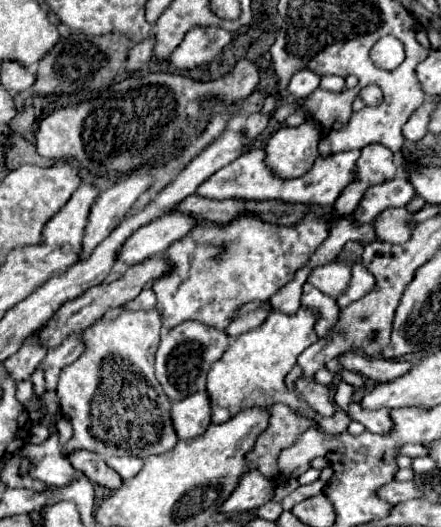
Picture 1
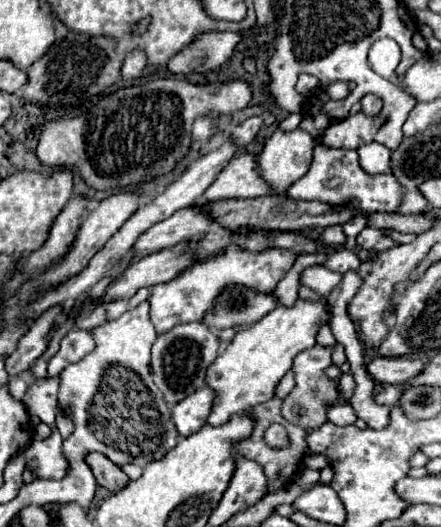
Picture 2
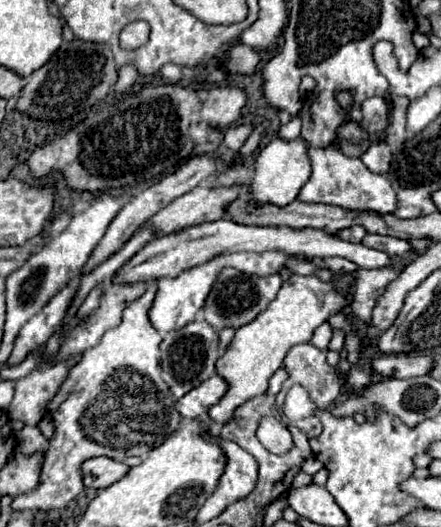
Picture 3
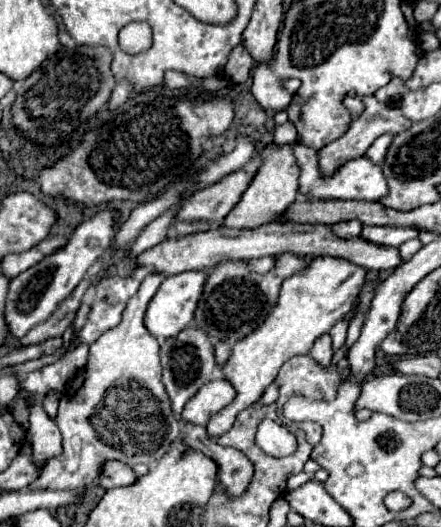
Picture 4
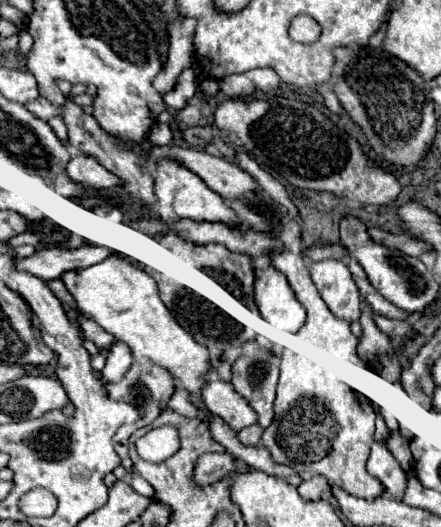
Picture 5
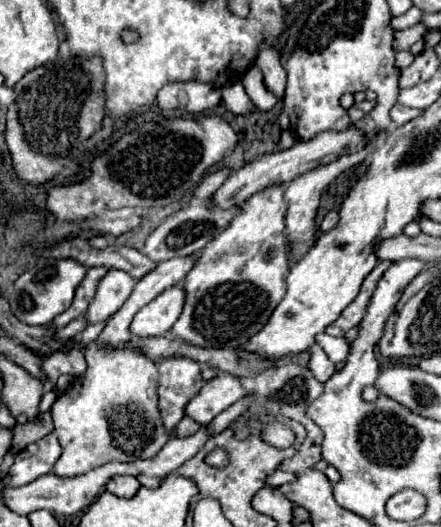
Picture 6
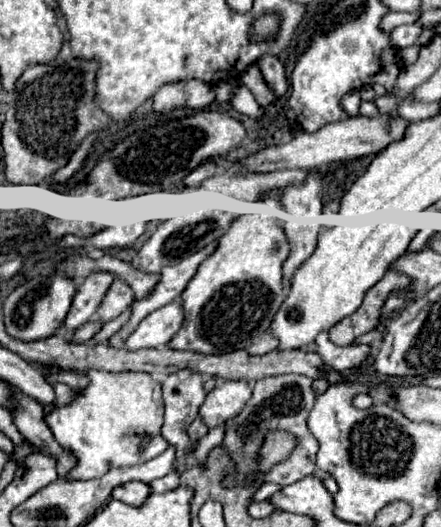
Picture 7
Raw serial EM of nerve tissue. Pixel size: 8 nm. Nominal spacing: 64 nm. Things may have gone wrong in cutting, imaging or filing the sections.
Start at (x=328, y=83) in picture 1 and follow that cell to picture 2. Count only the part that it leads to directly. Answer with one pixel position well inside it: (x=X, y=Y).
(x=337, y=91)

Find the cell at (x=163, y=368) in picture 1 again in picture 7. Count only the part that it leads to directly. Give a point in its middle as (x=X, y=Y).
(x=184, y=390)

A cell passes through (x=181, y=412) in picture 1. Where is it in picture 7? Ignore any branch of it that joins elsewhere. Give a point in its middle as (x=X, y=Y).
(x=228, y=399)

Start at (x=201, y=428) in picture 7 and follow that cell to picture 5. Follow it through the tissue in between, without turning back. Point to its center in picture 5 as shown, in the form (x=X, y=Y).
(x=250, y=437)

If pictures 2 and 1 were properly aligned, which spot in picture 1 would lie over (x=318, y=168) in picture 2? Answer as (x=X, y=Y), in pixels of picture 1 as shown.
(x=318, y=169)

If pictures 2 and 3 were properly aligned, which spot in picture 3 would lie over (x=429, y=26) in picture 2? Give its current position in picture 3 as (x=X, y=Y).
(x=430, y=23)

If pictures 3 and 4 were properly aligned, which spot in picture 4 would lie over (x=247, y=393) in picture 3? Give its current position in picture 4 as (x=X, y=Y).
(x=248, y=401)

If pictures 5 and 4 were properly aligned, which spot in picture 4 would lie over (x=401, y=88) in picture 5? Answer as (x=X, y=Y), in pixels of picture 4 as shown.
(x=43, y=92)

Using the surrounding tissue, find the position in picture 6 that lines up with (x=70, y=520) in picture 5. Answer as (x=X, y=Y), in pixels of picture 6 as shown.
(x=373, y=521)

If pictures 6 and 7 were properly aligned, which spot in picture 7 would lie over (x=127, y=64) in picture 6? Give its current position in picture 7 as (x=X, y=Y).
(x=130, y=55)

